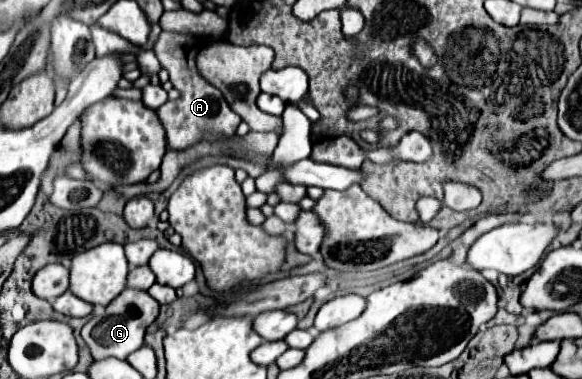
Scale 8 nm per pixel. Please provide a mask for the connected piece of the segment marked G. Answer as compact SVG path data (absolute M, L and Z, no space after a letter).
M125 288L117 298L111 300L111 304L105 308L103 316L93 316L81 330L83 340L91 348L93 360L105 360L105 358L119 358L125 360L131 352L143 346L145 330L151 322L155 322L159 314L159 302L153 300L147 292Z

